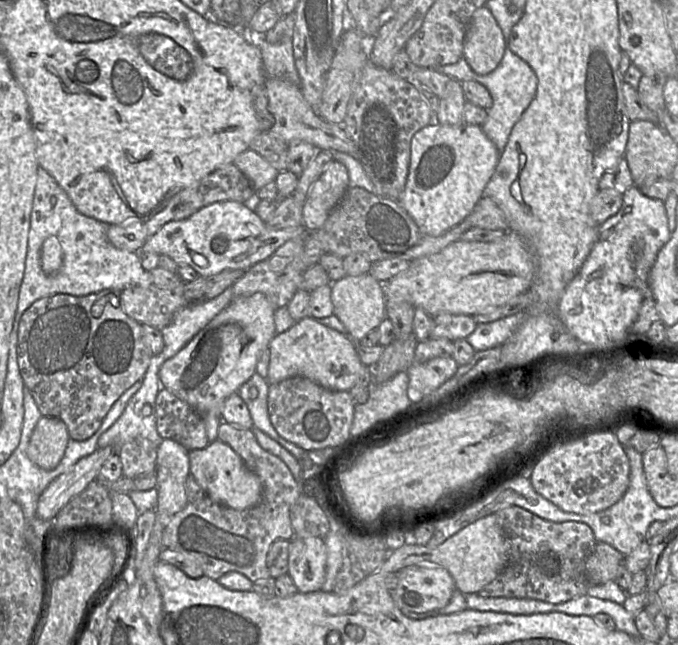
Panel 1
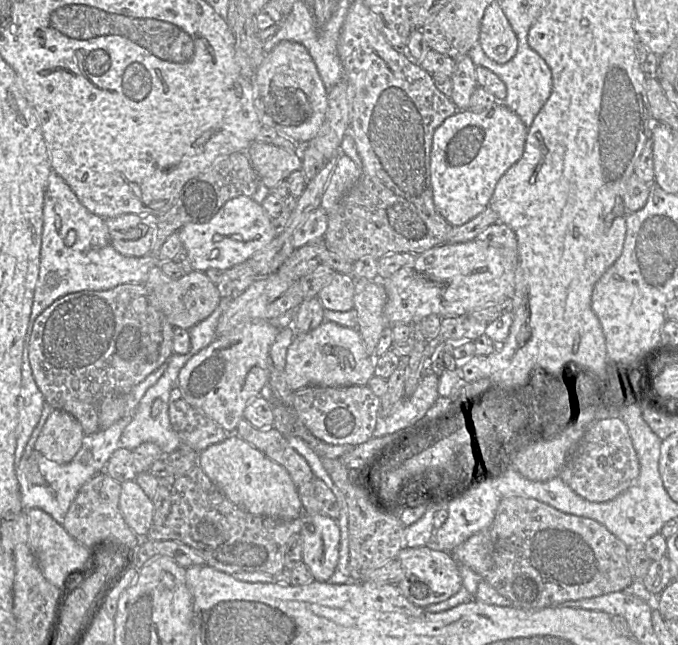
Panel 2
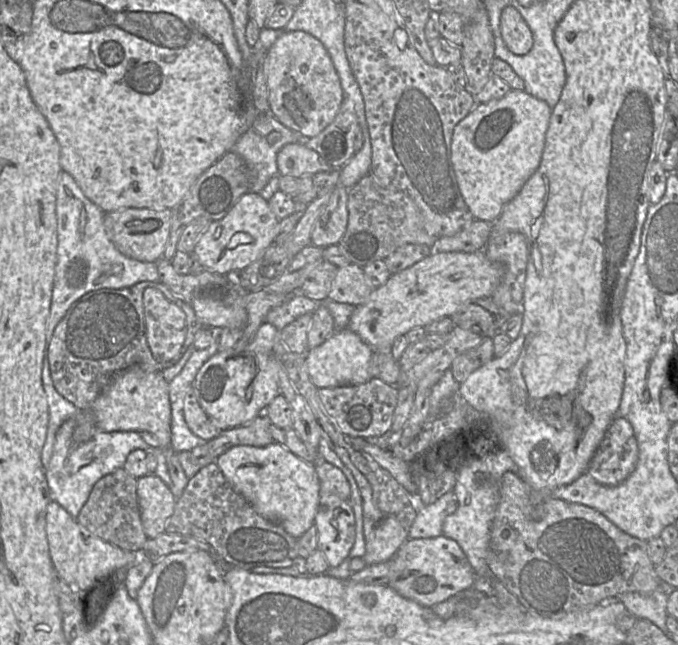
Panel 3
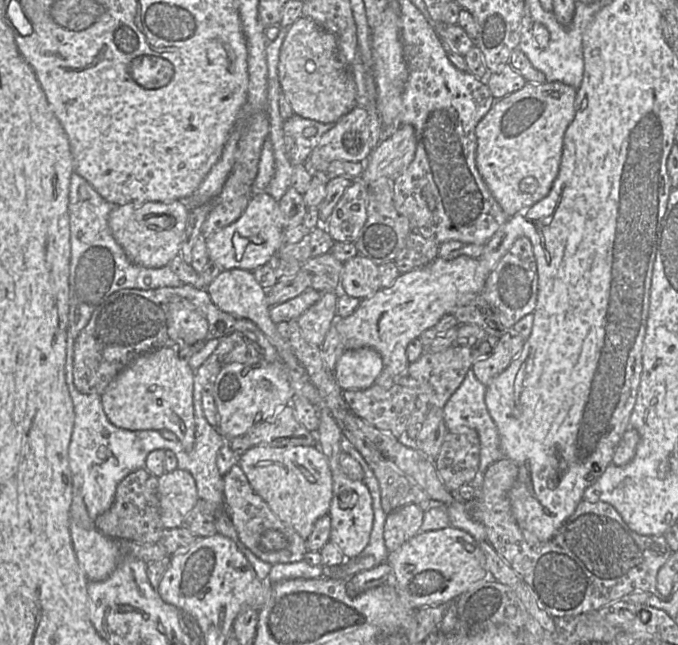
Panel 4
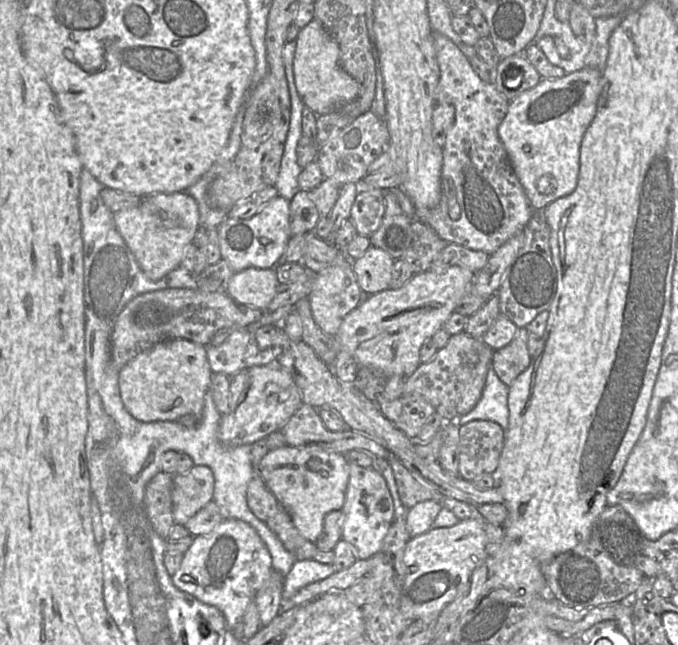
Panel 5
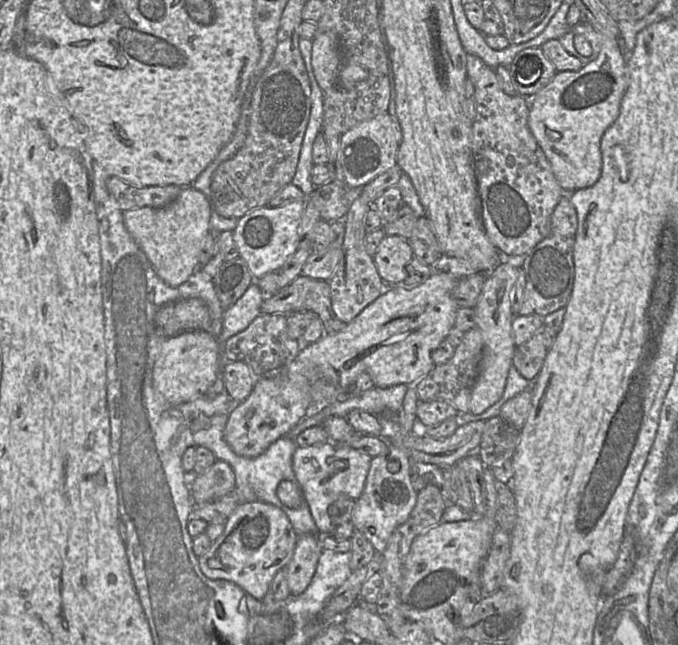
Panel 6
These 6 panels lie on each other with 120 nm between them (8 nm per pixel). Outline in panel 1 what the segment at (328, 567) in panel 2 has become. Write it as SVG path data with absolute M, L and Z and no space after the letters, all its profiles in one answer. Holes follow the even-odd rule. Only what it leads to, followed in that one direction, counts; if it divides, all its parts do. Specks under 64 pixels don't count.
M294 537L290 540L288 572L298 592L321 590L326 575L327 551L324 539Z

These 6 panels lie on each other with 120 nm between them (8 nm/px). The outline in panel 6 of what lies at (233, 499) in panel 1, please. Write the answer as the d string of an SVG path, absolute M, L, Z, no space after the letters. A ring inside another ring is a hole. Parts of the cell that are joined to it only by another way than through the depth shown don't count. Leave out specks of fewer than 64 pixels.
M330 442L298 447L295 450L292 457L295 481L303 491L316 531L321 536L331 535L332 532L329 507L341 496L357 500L362 494L372 458L347 445Z

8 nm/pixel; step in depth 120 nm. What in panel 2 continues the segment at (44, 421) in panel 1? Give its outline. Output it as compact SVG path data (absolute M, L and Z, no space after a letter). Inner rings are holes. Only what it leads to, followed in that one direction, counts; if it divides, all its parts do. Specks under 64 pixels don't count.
M54 410L43 425L34 449L50 461L66 464L80 450L84 436L76 418L62 410Z

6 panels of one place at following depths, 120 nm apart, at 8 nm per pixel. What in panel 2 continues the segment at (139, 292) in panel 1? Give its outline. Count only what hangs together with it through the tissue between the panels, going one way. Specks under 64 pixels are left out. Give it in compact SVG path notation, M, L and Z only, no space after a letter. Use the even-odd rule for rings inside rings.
M158 263L149 273L144 283L150 290L149 302L159 310L166 320L177 329L189 330L207 318L217 307L222 296L217 285L202 271L185 273L181 278L169 278Z

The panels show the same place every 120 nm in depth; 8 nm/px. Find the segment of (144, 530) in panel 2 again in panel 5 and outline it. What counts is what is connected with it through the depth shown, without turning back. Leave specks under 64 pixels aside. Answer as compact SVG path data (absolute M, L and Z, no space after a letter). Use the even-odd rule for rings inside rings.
M194 466L173 478L171 498L175 524L184 525L213 499L214 475L207 466Z

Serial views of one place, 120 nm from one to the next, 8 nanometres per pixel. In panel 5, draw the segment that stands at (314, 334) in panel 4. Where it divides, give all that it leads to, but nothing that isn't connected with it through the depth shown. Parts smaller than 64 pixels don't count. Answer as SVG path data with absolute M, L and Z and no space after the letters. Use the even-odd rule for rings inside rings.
M338 249L333 264L314 277L312 290L308 295L311 312L316 324L327 335L335 337L344 318L360 305L361 290L353 270L353 261L344 250Z

